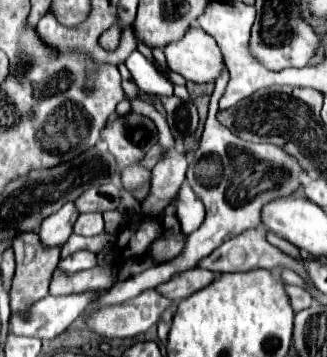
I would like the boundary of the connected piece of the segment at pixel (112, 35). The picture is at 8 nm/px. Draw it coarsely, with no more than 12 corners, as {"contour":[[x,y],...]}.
{"contour":[[108,28],[100,44],[108,50],[118,48],[120,28]]}

